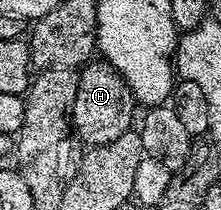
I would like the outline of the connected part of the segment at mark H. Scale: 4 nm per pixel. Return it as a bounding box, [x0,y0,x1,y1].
[72,61,138,147]

